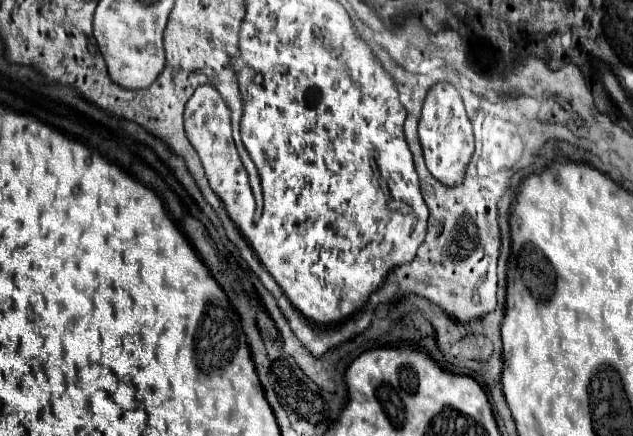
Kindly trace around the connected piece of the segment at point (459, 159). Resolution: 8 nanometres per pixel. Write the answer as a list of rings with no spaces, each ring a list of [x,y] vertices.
[[[441,81],[429,89],[427,99],[423,103],[423,117],[419,119],[419,139],[425,163],[429,165],[433,177],[443,181],[445,185],[461,183],[465,165],[473,155],[473,129],[465,113],[463,99],[449,81]]]

